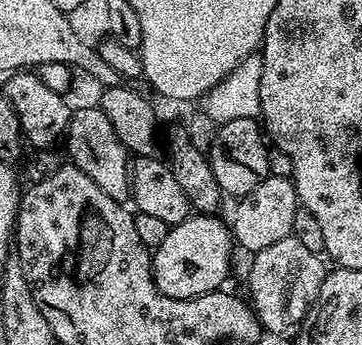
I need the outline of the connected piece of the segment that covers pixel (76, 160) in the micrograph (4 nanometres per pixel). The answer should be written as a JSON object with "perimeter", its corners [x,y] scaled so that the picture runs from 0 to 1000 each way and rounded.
{"perimeter":[[[279,307],[227,310],[193,336],[193,359],[182,365],[177,417],[193,446],[191,470],[221,501],[254,513],[298,571],[309,571],[323,588],[345,591],[359,577],[359,478],[362,452],[348,423],[320,397],[320,374],[309,374],[309,351],[287,339]]]}

